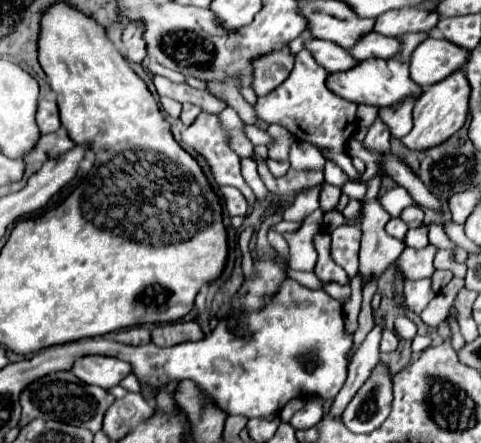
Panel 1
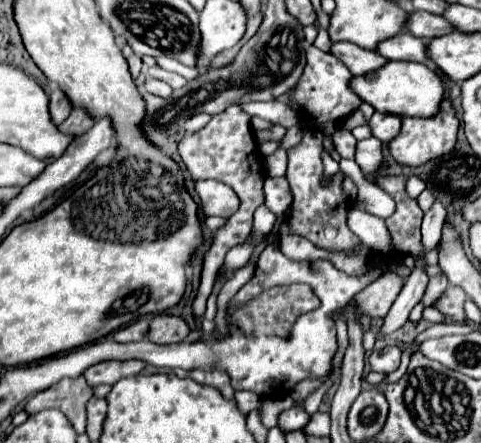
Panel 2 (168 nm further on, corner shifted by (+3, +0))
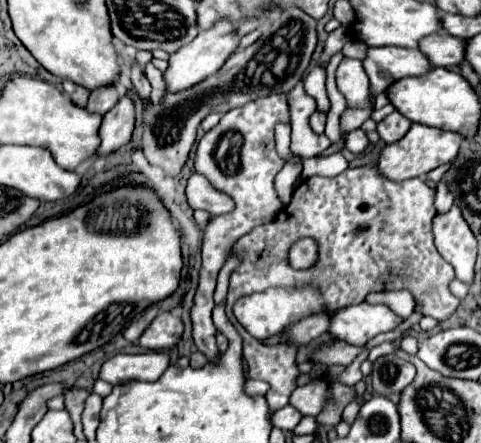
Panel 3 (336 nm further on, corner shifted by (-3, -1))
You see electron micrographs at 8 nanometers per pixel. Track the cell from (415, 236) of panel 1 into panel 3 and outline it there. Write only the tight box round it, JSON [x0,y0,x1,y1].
[434,182,452,214]

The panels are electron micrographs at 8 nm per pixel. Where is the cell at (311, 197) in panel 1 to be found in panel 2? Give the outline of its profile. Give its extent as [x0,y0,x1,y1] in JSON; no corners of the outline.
[252,205,274,237]

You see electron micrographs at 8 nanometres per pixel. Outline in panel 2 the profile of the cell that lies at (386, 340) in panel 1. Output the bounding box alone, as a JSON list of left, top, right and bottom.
[370,347,402,373]

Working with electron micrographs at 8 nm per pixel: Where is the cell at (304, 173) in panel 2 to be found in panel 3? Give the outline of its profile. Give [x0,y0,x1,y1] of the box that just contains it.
[226,168,460,418]

